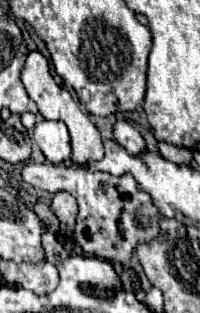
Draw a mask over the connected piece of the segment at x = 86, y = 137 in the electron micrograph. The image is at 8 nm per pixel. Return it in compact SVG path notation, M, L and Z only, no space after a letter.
M29 53L27 63L23 67L23 75L21 81L29 93L29 97L35 101L37 109L41 111L41 115L45 119L53 119L53 121L63 121L69 129L71 135L71 145L73 145L73 153L71 153L71 161L73 165L87 165L91 161L101 161L103 159L103 141L101 141L101 133L97 131L97 127L89 121L89 117L81 111L81 107L73 101L73 97L69 95L69 91L65 91L63 87L59 87L55 83L55 79L49 73L49 63L41 53Z

